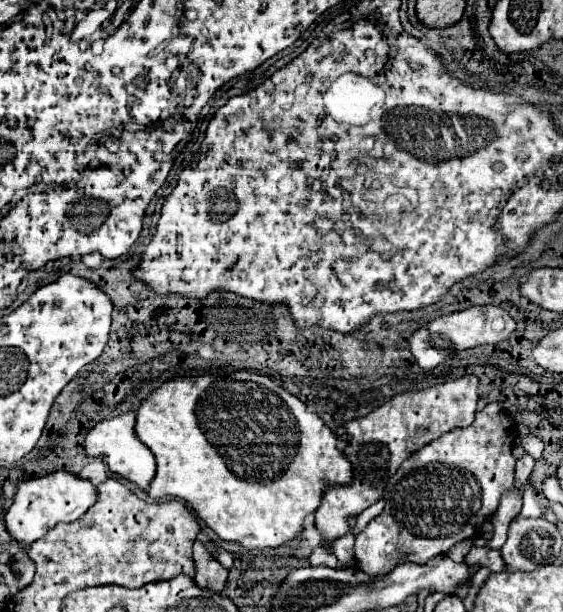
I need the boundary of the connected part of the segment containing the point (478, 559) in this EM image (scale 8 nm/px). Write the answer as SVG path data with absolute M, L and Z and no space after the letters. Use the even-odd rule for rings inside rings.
M484 546L472 548L472 550L466 554L464 562L466 562L466 566L470 566L470 568L474 568L474 566L478 566L478 568L490 568L492 572L502 572L502 570L506 570L504 560L500 558L500 552L498 552L498 550L484 548Z

